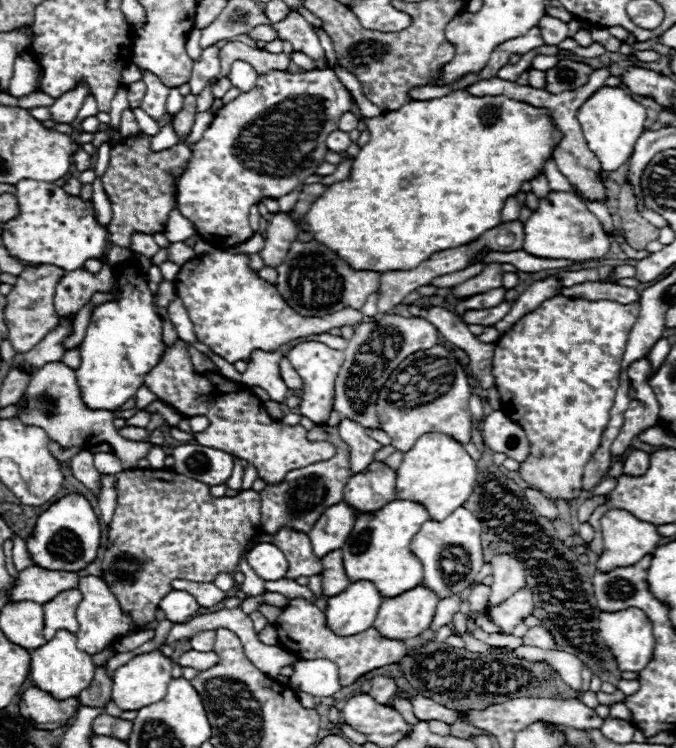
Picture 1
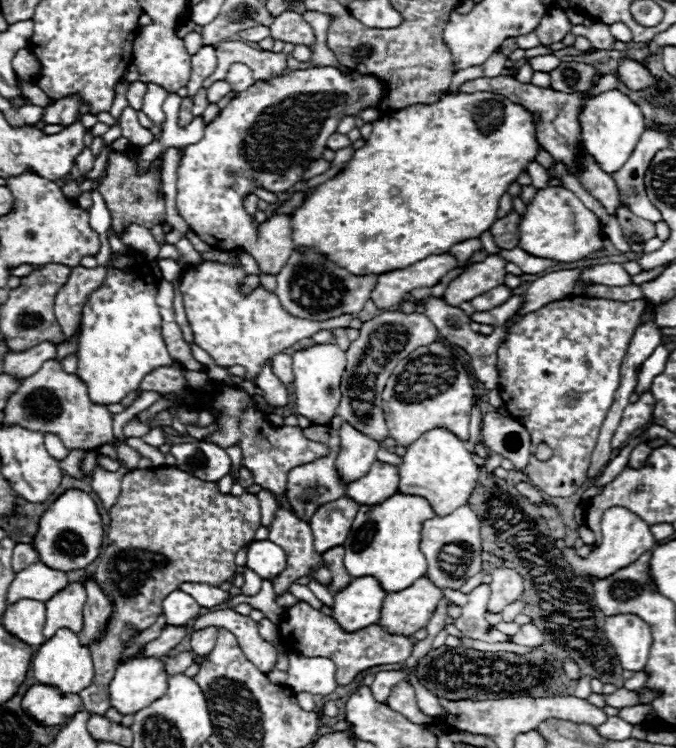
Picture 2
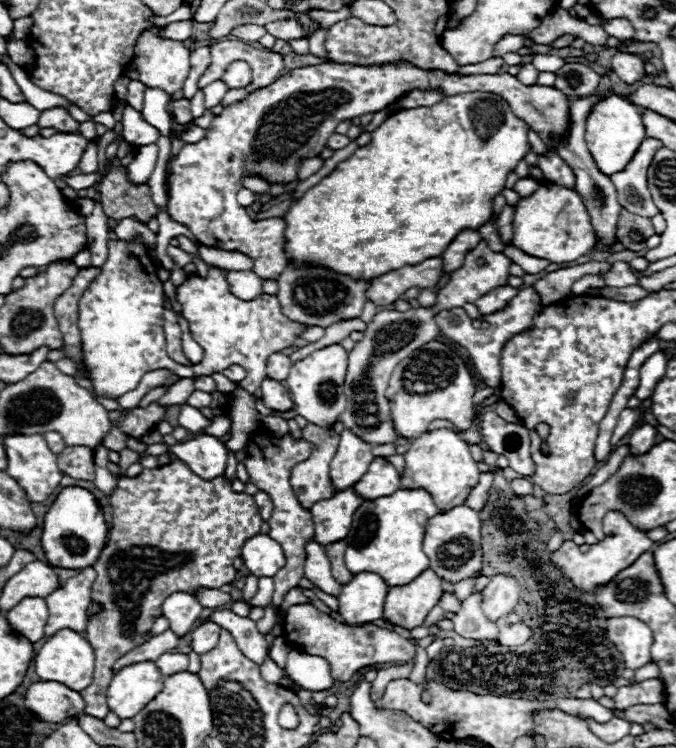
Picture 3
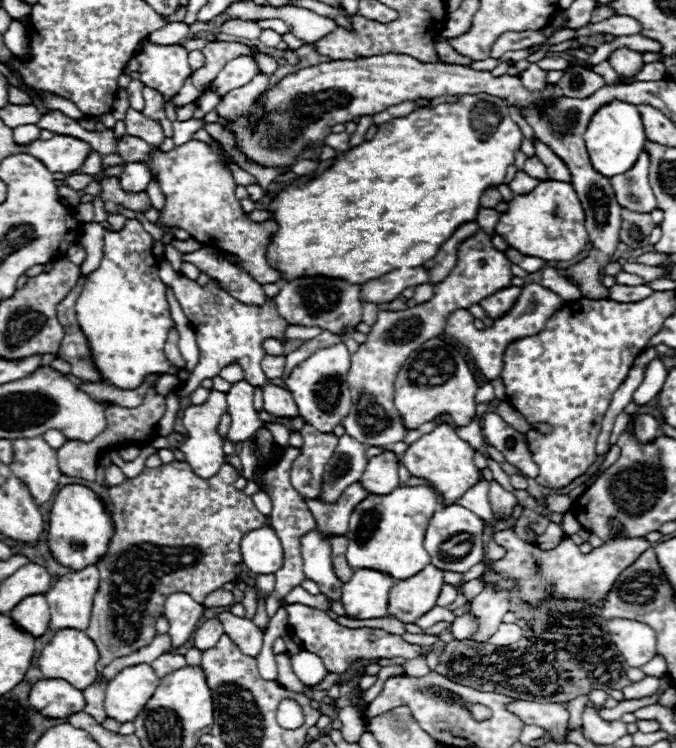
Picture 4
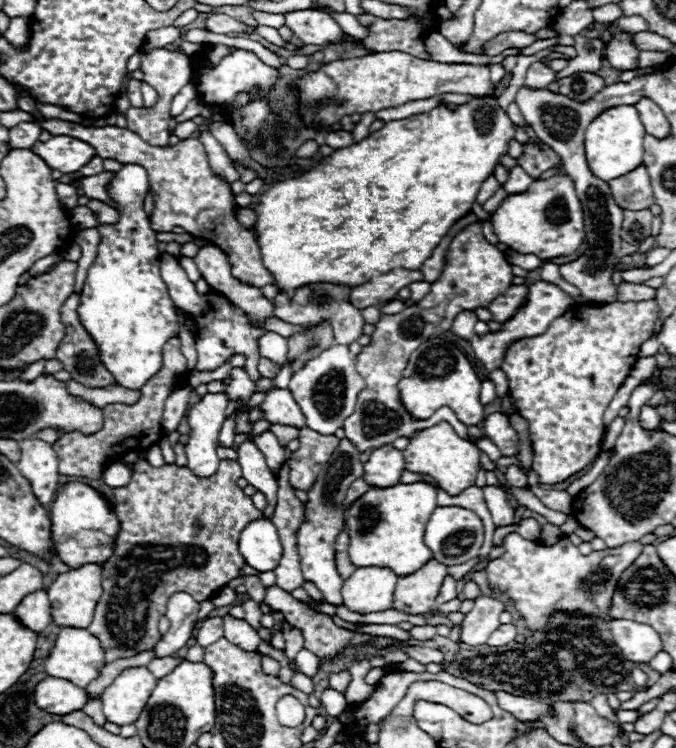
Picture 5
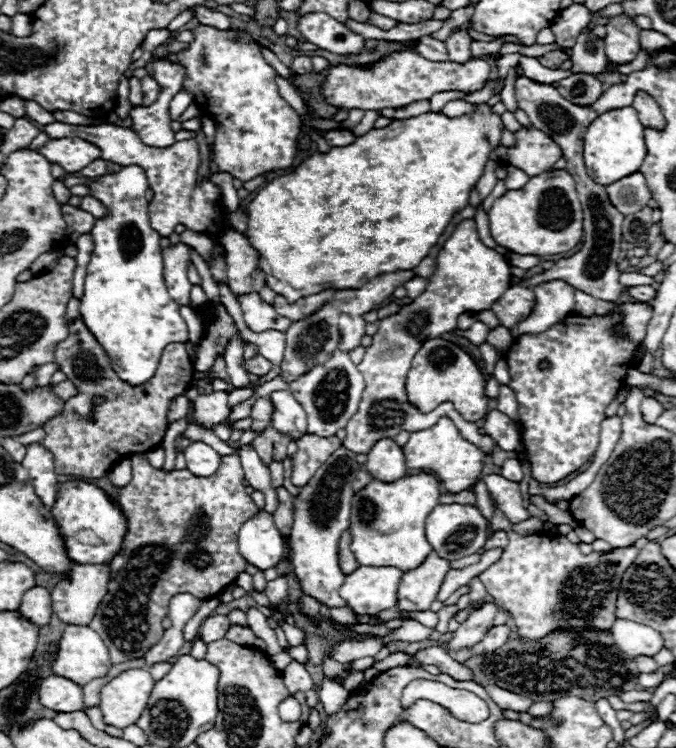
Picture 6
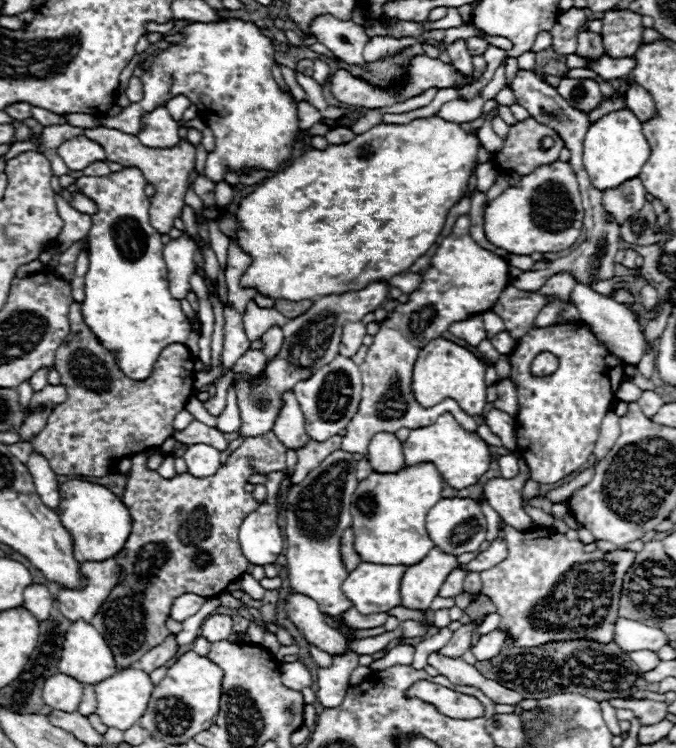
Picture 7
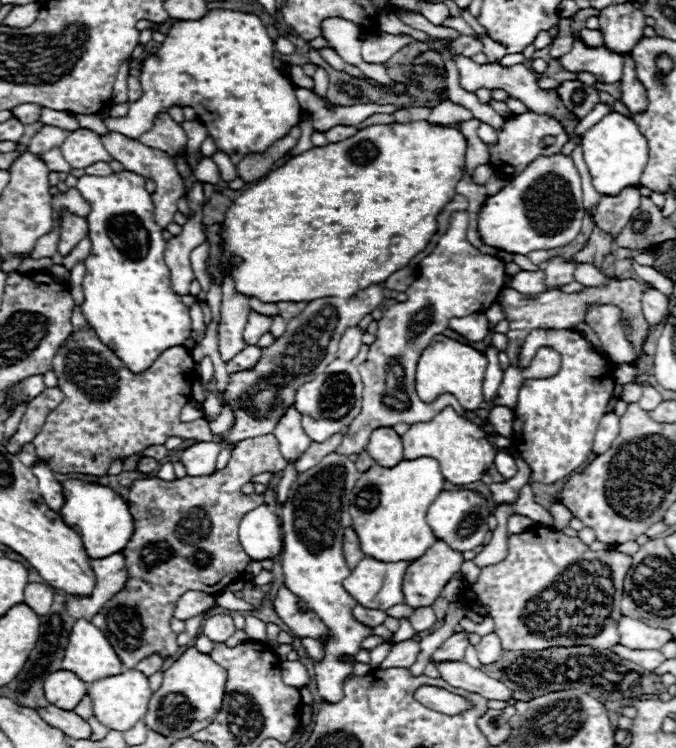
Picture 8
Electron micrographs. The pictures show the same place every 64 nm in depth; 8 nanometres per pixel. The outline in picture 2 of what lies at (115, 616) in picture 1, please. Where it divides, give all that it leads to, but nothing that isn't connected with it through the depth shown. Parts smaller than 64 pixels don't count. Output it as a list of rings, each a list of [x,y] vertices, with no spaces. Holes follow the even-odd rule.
[[[90,580],[86,584],[86,594],[88,594],[88,598],[86,598],[84,612],[82,612],[84,614],[84,628],[78,632],[78,638],[82,640],[82,644],[90,644],[90,640],[98,636],[100,626],[112,614],[112,604],[102,594],[102,590],[96,586],[94,580]]]

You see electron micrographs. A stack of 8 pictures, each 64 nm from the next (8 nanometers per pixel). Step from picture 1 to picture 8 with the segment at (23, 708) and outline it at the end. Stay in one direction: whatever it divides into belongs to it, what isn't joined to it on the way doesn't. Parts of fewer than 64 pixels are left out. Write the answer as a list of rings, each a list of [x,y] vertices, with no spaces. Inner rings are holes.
[[[58,670],[50,674],[50,678],[46,678],[44,682],[46,700],[62,710],[74,710],[78,702],[86,696],[86,688],[86,682],[82,682],[70,670]]]

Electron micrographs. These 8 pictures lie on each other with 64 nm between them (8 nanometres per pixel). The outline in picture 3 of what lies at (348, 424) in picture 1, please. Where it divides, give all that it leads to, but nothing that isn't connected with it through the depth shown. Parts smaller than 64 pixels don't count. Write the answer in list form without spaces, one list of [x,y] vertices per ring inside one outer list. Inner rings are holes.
[[[344,430],[334,460],[330,462],[330,482],[334,482],[334,490],[340,492],[354,486],[354,482],[366,474],[372,460],[372,444],[360,440],[350,430]]]

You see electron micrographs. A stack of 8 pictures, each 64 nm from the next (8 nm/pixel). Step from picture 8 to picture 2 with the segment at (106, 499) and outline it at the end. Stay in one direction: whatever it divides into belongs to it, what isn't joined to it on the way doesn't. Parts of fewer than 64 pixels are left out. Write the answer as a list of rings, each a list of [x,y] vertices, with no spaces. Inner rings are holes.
[[[66,490],[40,518],[38,534],[34,536],[34,548],[40,560],[54,570],[80,570],[92,564],[102,548],[104,528],[96,502],[82,490]]]

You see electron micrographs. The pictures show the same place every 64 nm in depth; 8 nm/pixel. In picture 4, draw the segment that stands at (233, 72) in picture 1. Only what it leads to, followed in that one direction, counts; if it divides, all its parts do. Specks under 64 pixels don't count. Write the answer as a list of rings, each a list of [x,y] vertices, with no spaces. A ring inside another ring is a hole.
[[[238,56],[238,58],[226,62],[226,66],[218,72],[218,76],[214,78],[214,82],[210,82],[210,86],[220,96],[226,96],[230,90],[246,86],[258,72],[260,70],[258,70],[258,64],[254,58]]]

